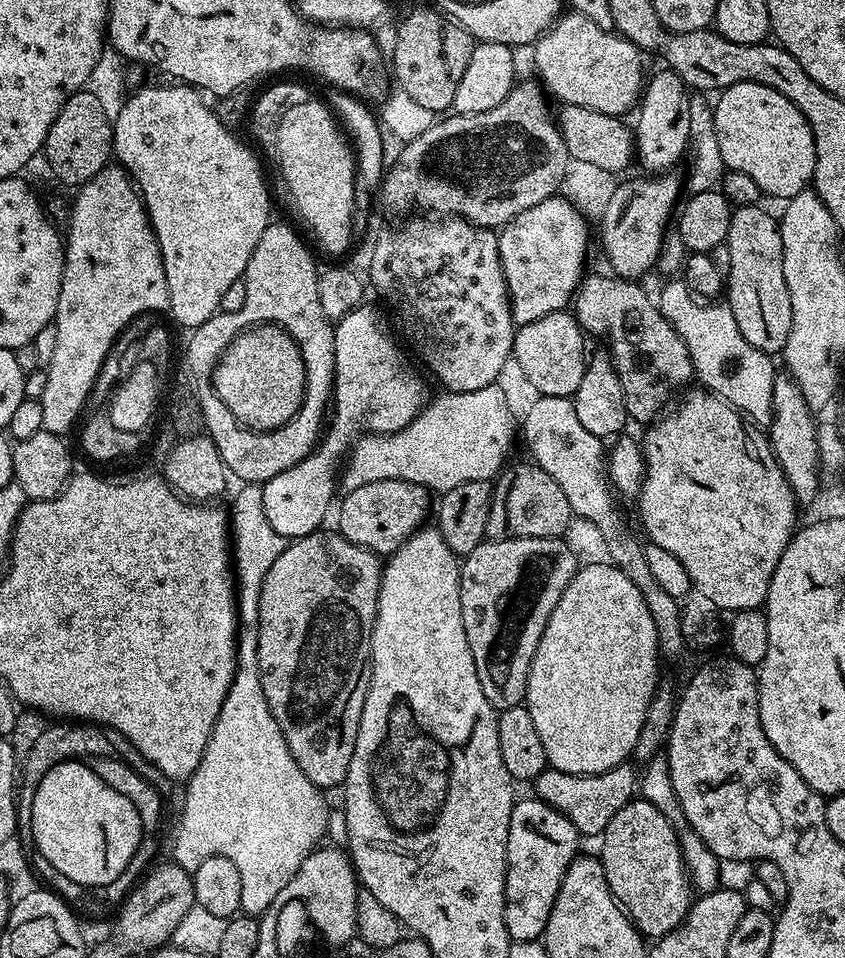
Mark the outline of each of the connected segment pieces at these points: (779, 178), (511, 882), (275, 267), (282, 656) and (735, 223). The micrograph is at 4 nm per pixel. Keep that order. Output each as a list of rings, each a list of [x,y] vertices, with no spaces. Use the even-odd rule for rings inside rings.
[[[738,82],[716,98],[712,117],[725,169],[754,178],[765,197],[777,196],[780,202],[787,202],[812,184],[816,165],[814,134],[802,110],[790,98],[758,82]]]
[[[535,798],[517,799],[510,814],[510,830],[506,842],[506,890],[504,891],[504,921],[509,941],[539,941],[546,930],[546,922],[550,918],[550,910],[554,906],[554,898],[558,898],[558,890],[562,886],[562,878],[581,851],[582,835],[571,822],[554,806]]]
[[[270,222],[266,230],[262,230],[262,238],[258,238],[258,246],[254,246],[254,254],[250,254],[242,279],[246,286],[246,306],[237,312],[219,311],[202,322],[202,326],[191,329],[189,336],[192,337],[188,340],[184,356],[192,371],[191,387],[200,403],[203,427],[218,445],[218,454],[225,468],[235,479],[237,476],[237,481],[262,486],[270,478],[282,474],[282,470],[298,466],[298,462],[312,453],[320,442],[330,412],[332,383],[336,380],[336,329],[322,310],[322,302],[318,298],[318,267],[312,261],[307,246],[300,241],[299,234],[290,225]],[[258,324],[274,324],[289,332],[304,359],[306,386],[302,406],[298,414],[286,422],[286,426],[273,432],[251,432],[249,428],[244,428],[234,414],[226,410],[226,402],[222,402],[212,388],[212,372],[223,353],[232,345],[232,339],[245,328]]]
[[[317,530],[309,536],[299,536],[291,541],[278,554],[274,566],[266,573],[262,582],[262,598],[260,599],[260,629],[258,630],[258,670],[262,670],[262,690],[266,694],[266,702],[286,738],[286,746],[290,746],[290,754],[294,754],[294,762],[310,778],[313,786],[321,790],[339,789],[343,785],[350,758],[354,754],[354,742],[358,738],[358,726],[362,718],[362,706],[368,689],[368,675],[372,672],[372,627],[376,621],[376,607],[380,597],[380,577],[382,575],[382,560],[368,548],[350,542],[339,531],[324,532]]]
[[[742,204],[733,211],[726,245],[729,250],[729,266],[726,269],[726,303],[733,311],[742,337],[762,352],[780,354],[790,336],[791,304],[783,273],[783,244],[777,217],[771,216],[760,204]]]

